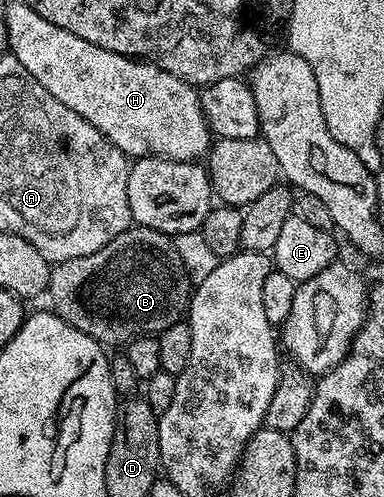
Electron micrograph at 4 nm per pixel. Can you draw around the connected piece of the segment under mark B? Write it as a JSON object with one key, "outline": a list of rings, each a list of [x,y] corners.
{"outline":[[[133,224],[115,236],[115,240],[99,248],[99,252],[56,263],[49,271],[48,294],[52,313],[59,315],[64,322],[106,347],[121,348],[142,336],[162,334],[171,324],[182,321],[189,308],[191,279],[170,235]]]}

